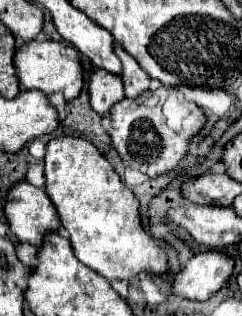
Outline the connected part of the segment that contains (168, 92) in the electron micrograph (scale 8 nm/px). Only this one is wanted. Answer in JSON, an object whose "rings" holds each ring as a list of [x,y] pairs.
{"rings":[[[116,45],[116,55],[120,57],[124,65],[122,81],[124,81],[128,99],[120,101],[120,105],[114,105],[110,113],[114,123],[114,131],[112,131],[114,149],[122,157],[124,165],[148,175],[150,179],[172,173],[178,169],[180,161],[186,157],[190,139],[202,131],[206,123],[206,115],[194,101],[186,99],[174,87],[158,87],[156,91],[148,91],[150,77],[140,69],[136,59],[128,55],[126,51],[122,51],[122,47],[118,45]]]}

